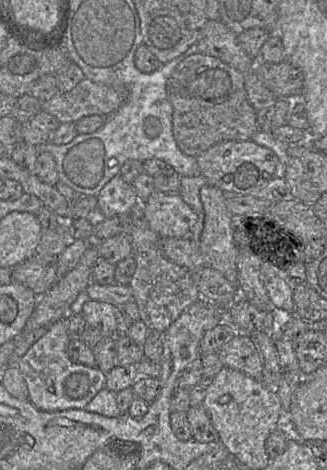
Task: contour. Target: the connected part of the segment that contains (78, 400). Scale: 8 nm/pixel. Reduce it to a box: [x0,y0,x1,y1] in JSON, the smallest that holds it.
[16,319,106,412]

